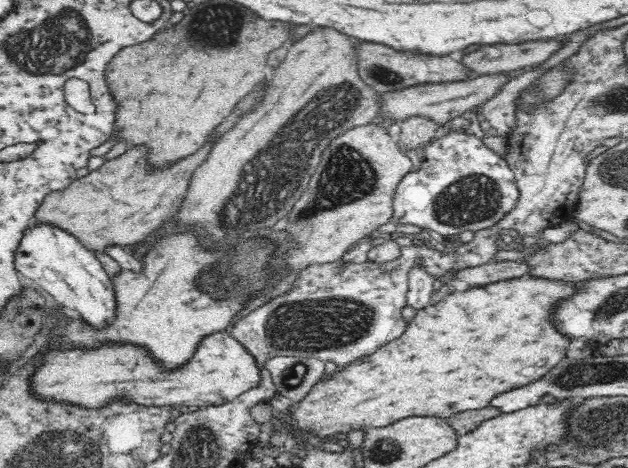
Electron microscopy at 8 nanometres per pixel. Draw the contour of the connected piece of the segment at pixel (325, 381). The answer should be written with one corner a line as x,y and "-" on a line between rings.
517,276
495,280
483,287
471,287
465,291
451,290
446,297
415,313
405,335
379,347
377,353
365,359
353,361
341,373
325,374
323,379
309,391
299,405
292,405
291,417
281,423
283,427
297,427
301,431
325,441
334,440
351,428
371,426
385,427
405,417
431,415
447,419
461,411
489,407
489,401
501,393
525,387
539,381
553,367
557,367
571,347
571,339
561,335
555,325
555,311
563,301
575,293
587,291
585,281
553,279
549,276

